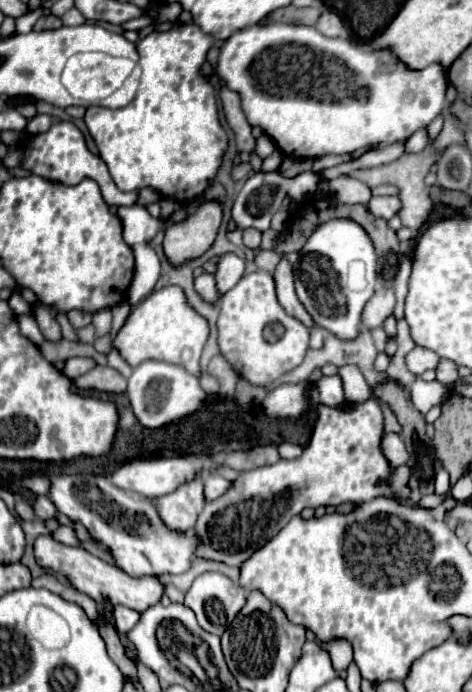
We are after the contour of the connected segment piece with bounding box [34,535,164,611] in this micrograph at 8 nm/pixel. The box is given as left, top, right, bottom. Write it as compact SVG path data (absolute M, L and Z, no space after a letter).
M42 535L42 537L36 539L34 555L36 555L36 563L42 569L58 573L58 575L64 575L76 591L90 595L96 603L112 601L112 605L126 605L130 609L144 611L150 605L160 603L160 597L164 593L164 585L156 577L138 577L138 579L134 579L134 577L126 575L124 571L120 571L116 565L94 557L86 549L64 545L64 543L56 541L50 535Z

